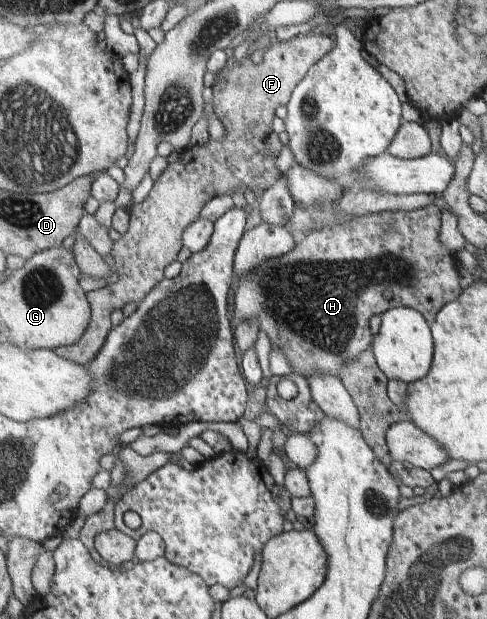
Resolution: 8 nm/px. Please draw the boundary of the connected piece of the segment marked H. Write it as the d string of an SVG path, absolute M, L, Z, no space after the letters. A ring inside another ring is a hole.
M441 203L433 204L422 209L414 211L383 211L364 215L357 219L353 219L345 224L335 224L327 226L321 230L313 230L309 232L305 238L297 241L296 247L285 256L274 258L264 262L257 270L251 271L246 277L241 277L239 286L235 293L234 312L235 321L241 322L245 319L257 319L260 322L260 328L267 333L273 347L281 348L283 354L291 362L294 371L305 374L307 378L311 375L333 375L340 378L343 368L349 361L355 361L361 353L367 350L374 340L373 332L369 328L369 320L375 314L382 314L389 309L397 307L413 307L421 314L424 314L428 322L432 325L435 322L437 313L444 308L448 302L457 300L463 292L461 284L459 284L459 263L456 259L455 252L450 252L439 240L441 234Z

